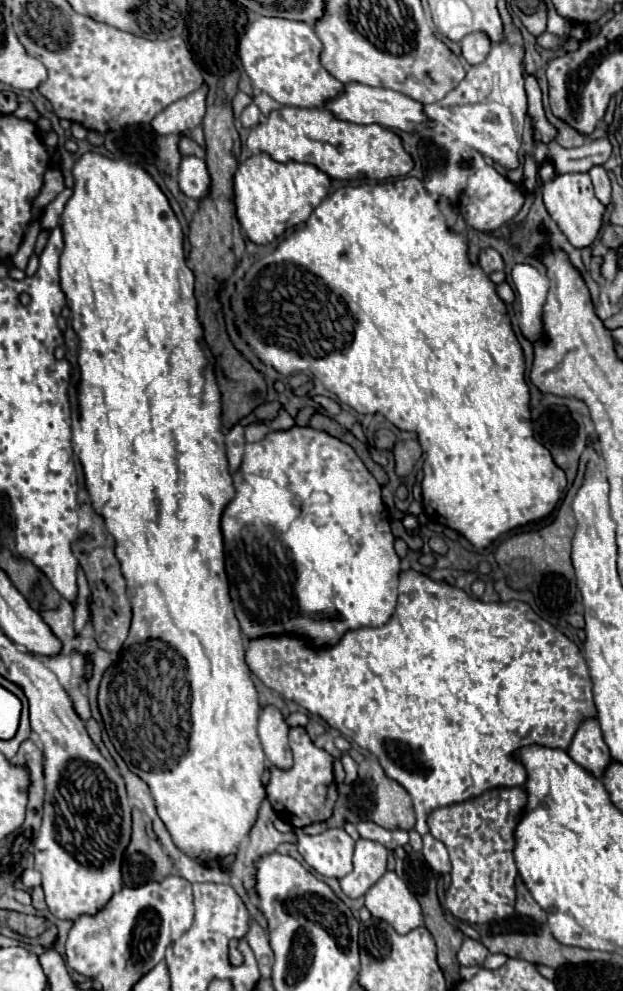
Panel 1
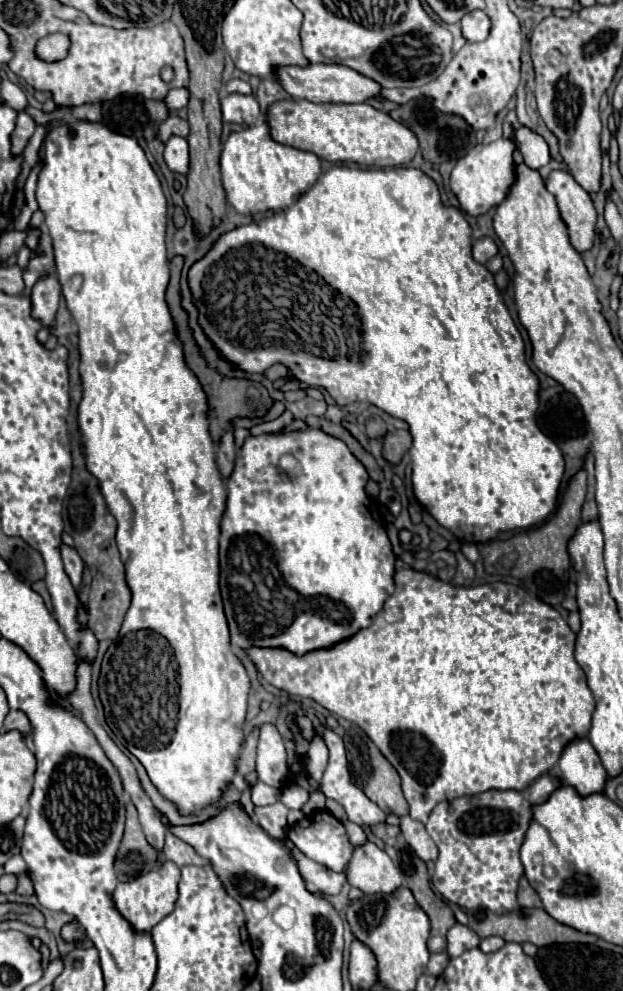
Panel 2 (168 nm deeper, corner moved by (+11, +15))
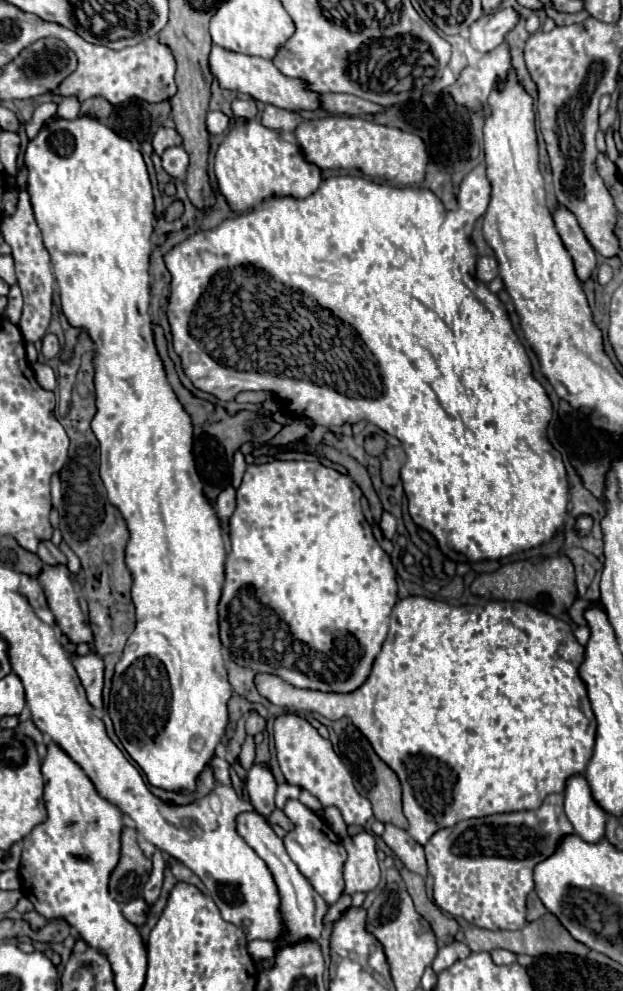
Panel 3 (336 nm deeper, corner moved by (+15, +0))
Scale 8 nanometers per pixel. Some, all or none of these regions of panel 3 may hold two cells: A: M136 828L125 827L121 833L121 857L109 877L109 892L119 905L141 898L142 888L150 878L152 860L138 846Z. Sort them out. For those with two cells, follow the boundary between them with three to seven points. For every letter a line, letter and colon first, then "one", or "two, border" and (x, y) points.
A: one

